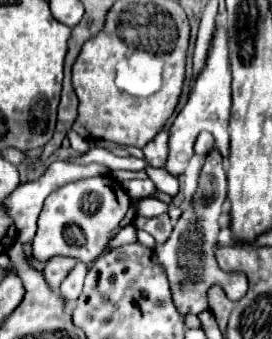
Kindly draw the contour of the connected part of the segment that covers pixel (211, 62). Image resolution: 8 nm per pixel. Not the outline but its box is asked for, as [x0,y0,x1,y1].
[165,26,231,176]

